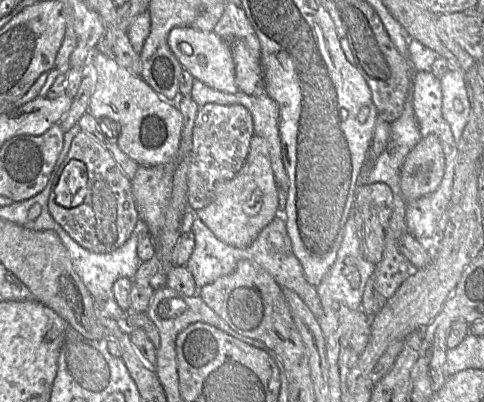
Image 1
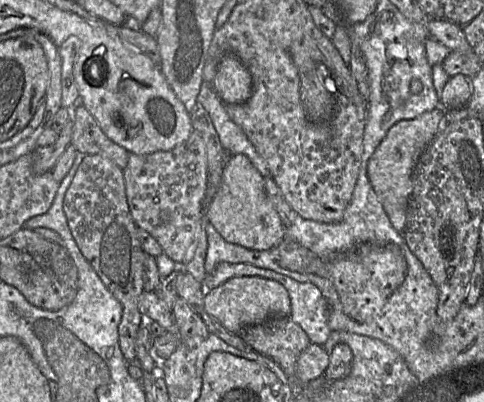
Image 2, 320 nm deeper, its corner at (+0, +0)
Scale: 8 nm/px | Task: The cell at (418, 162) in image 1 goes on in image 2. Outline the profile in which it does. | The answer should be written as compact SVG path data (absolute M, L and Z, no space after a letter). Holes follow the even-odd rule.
M435 109L412 120L403 120L396 123L385 139L377 147L368 164L368 178L382 203L393 227L400 233L406 227L406 215L409 198L413 191L413 175L417 163L440 132L447 110Z

